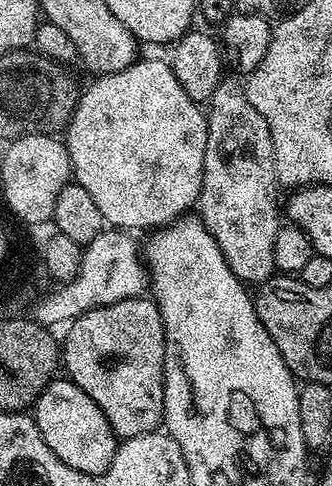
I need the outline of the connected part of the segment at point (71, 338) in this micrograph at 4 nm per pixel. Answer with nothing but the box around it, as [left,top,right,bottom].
[63,296,165,439]

